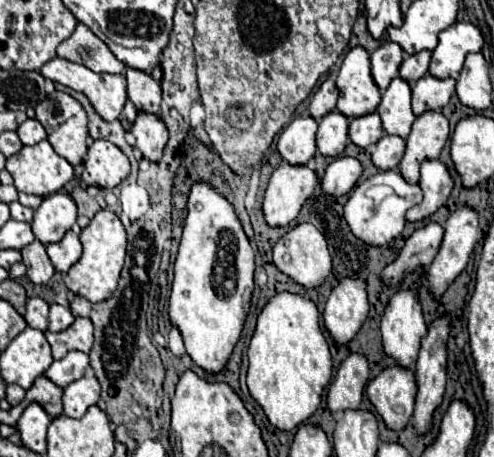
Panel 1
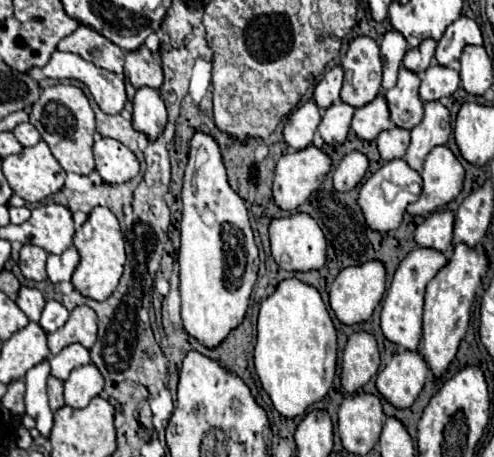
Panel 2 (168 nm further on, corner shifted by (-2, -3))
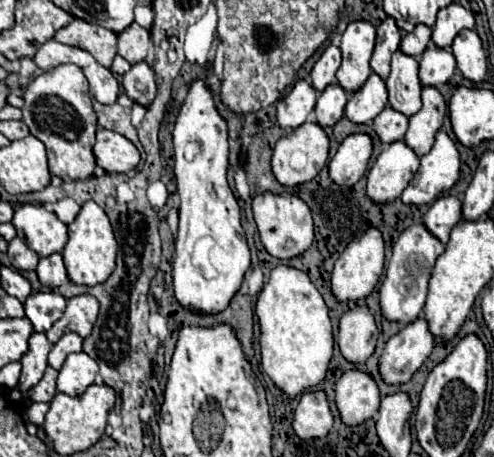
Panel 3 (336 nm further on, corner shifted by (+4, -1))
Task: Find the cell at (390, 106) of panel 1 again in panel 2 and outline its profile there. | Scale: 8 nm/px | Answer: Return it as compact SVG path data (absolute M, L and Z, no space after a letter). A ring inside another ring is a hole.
M401 66L397 84L385 92L391 120L401 128L411 130L423 118L423 102L419 98L419 84L421 84L419 76L407 70L405 66Z

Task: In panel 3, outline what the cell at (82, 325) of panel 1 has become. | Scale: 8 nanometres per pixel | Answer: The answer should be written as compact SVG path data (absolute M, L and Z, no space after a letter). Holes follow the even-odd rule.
M83 294L69 298L63 318L51 326L51 330L47 332L47 340L55 344L57 338L61 338L61 334L65 332L75 332L81 338L87 338L97 320L97 312L99 312L99 302L93 296Z

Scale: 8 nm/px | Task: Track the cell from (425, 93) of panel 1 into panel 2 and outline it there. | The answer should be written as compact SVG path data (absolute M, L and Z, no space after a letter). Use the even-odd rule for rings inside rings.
M433 62L423 72L419 96L421 96L423 102L441 100L445 96L451 96L457 90L457 86L459 86L459 72L455 68L441 66L441 64Z

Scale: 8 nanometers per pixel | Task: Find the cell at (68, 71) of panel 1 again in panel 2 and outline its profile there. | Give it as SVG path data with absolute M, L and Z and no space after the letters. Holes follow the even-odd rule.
M55 50L43 68L43 74L51 80L79 80L83 82L99 108L107 114L119 114L125 106L125 84L123 80L89 60L83 60L79 54Z

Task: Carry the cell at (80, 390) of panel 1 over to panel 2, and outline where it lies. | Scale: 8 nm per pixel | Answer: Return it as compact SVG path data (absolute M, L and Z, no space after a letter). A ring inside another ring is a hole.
M95 364L77 366L65 380L65 404L85 408L103 390L103 376Z

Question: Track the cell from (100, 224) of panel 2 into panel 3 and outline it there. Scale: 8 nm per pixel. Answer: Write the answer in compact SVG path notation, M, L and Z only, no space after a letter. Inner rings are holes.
M93 200L85 202L77 218L69 224L69 242L65 244L63 250L69 280L83 286L97 286L105 282L105 278L109 278L109 274L113 272L115 256L117 256L117 240L113 236L113 228L105 210Z

